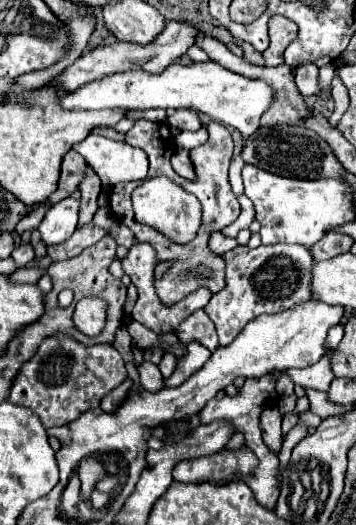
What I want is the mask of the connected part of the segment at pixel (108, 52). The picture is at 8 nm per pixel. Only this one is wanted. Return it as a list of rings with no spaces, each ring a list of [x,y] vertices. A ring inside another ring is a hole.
[[[167,22],[163,32],[157,34],[157,38],[145,46],[141,44],[127,44],[127,42],[115,42],[115,44],[107,44],[103,48],[93,48],[83,52],[71,66],[67,66],[59,76],[55,76],[47,86],[53,88],[63,88],[63,90],[73,90],[79,88],[81,84],[87,84],[89,80],[97,80],[99,76],[107,76],[109,72],[125,72],[125,70],[133,70],[133,68],[145,68],[147,72],[161,72],[161,68],[169,66],[173,60],[177,60],[179,56],[183,56],[187,52],[189,46],[193,46],[193,40],[197,36],[199,30],[195,30],[191,24],[187,22]]]

